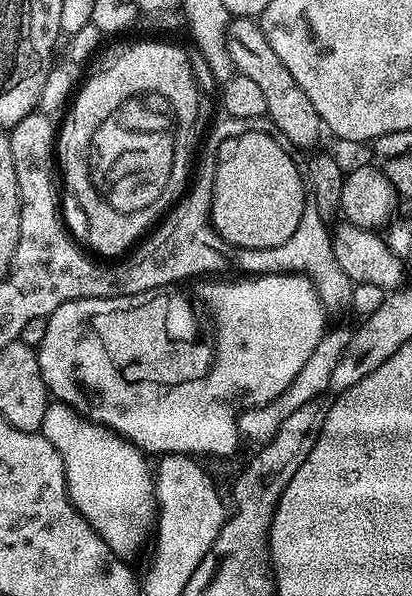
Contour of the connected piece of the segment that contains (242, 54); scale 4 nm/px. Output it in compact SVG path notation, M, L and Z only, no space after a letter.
M234 17L225 32L225 46L229 49L229 59L233 62L234 71L248 76L250 80L255 80L255 85L262 90L267 100L268 121L273 121L273 126L278 131L273 130L290 147L298 146L301 150L311 149L320 140L321 134L323 135L323 123L319 112L315 112L315 104L307 100L307 92L303 92L303 88L295 84L295 76L287 72L287 64L283 64L283 60L275 56L275 48L267 44L260 25L252 18Z

